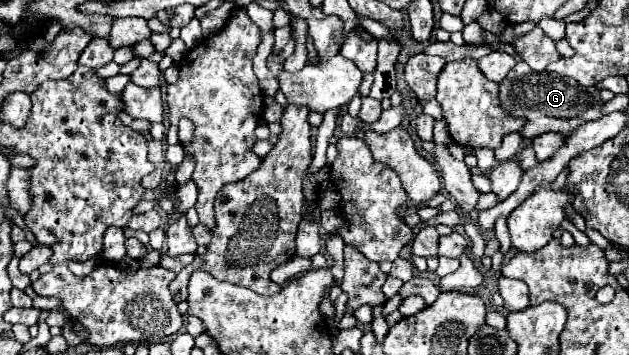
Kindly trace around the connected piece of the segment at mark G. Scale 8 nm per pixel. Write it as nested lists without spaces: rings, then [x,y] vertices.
[[[522,60],[516,62],[506,80],[502,80],[498,86],[498,98],[502,100],[502,108],[506,108],[506,114],[526,120],[526,124],[520,128],[520,134],[528,140],[544,132],[560,132],[566,136],[582,122],[598,120],[602,116],[600,110],[604,104],[600,100],[600,90],[596,90],[594,86],[584,88],[576,80],[554,72],[532,72],[530,66]]]

